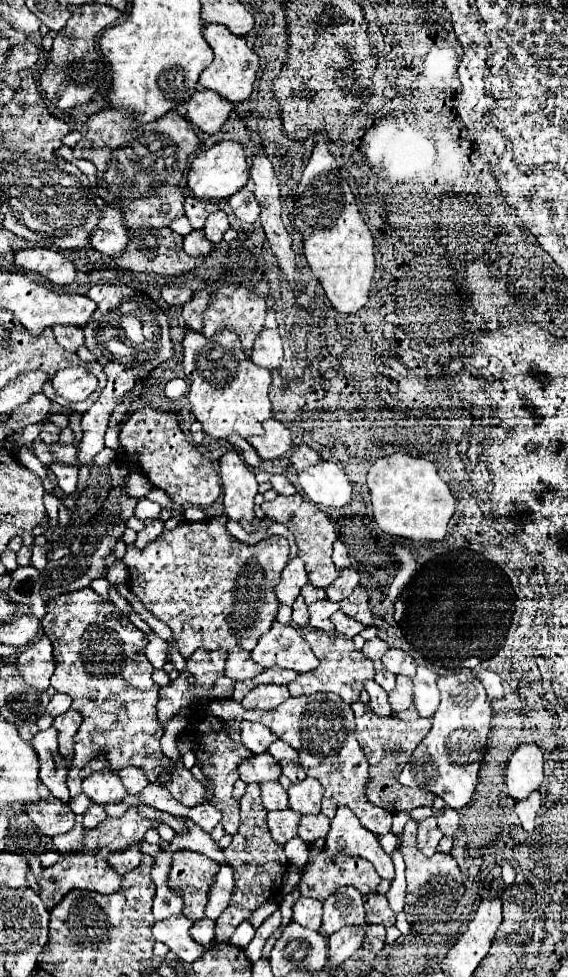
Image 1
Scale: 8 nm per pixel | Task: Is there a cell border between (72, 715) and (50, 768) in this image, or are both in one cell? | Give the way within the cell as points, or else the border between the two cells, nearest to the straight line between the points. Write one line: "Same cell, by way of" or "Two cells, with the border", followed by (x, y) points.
Two cells, with the border (53, 726), (58, 731), (59, 751), (61, 752), (61, 755), (65, 756), (69, 761)

